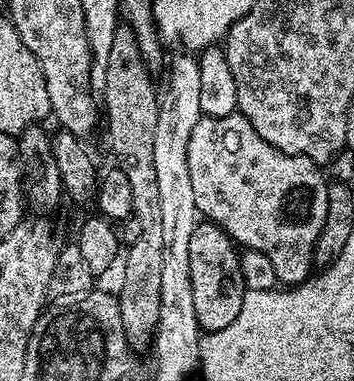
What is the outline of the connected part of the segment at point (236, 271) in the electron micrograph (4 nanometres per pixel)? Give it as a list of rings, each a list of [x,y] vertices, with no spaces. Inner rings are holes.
[[[198,222],[189,239],[188,255],[199,329],[215,332],[236,322],[236,314],[240,314],[240,306],[248,289],[242,277],[242,257],[230,235],[219,224]]]

